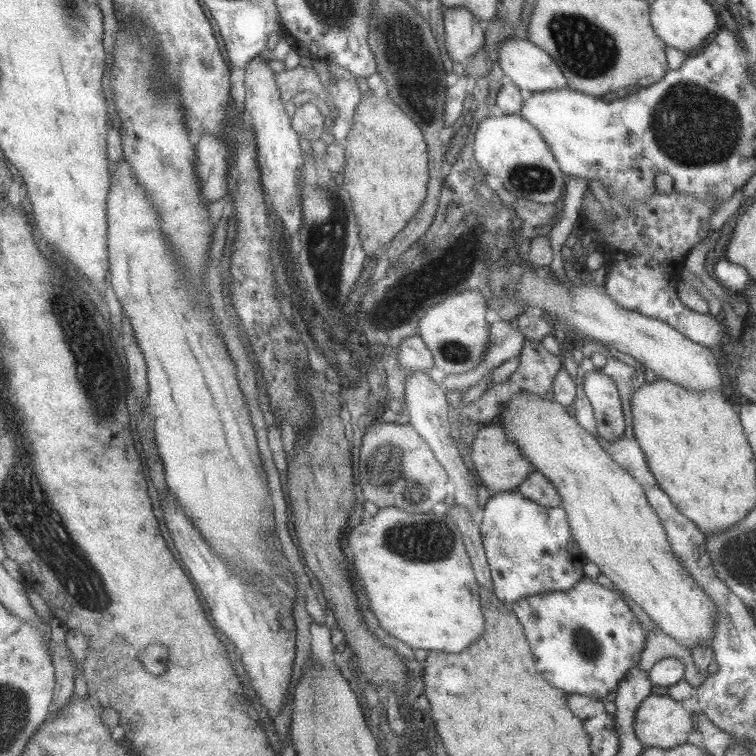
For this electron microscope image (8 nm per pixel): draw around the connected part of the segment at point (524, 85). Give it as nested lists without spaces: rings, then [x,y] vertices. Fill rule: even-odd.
[[[505,38],[499,50],[499,62],[511,82],[526,94],[566,87],[563,72],[540,45],[528,38]]]

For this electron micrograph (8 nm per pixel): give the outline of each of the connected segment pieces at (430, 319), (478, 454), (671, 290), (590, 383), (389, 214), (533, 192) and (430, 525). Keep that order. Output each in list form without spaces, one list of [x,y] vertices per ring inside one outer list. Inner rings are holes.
[[[474,289],[473,292],[463,292],[443,300],[420,320],[420,335],[433,353],[435,366],[446,375],[469,372],[486,357],[484,354],[488,351],[491,332],[487,310],[490,309],[485,304],[483,294]]]
[[[491,423],[480,425],[471,448],[471,459],[480,480],[491,496],[503,491],[516,490],[525,479],[536,470],[536,466],[521,452],[521,449],[508,438],[504,426]]]
[[[589,189],[583,192],[583,197],[578,212],[578,220],[583,234],[589,234],[594,241],[593,246],[602,247],[603,258],[609,261],[608,276],[604,282],[604,288],[609,298],[630,311],[638,312],[643,316],[660,320],[680,332],[685,338],[697,344],[722,346],[727,341],[726,332],[723,325],[711,315],[701,314],[687,308],[676,295],[677,278],[684,272],[683,261],[689,252],[698,242],[701,242],[710,232],[709,216],[714,210],[703,201],[681,194],[672,192],[670,194],[651,194],[649,200],[643,203],[635,203],[632,207],[623,205],[620,200],[609,197],[611,210],[614,212],[614,219],[609,221],[609,217],[603,211],[599,201],[591,194]]]
[[[594,370],[584,376],[583,388],[594,412],[598,435],[608,441],[621,438],[624,433],[624,416],[613,380]]]
[[[368,90],[357,105],[355,122],[344,142],[347,163],[342,174],[343,187],[353,199],[357,220],[360,224],[360,239],[368,254],[381,254],[391,244],[397,234],[401,232],[417,214],[419,206],[427,198],[427,184],[429,184],[430,155],[428,142],[417,121],[408,116],[387,91]]]
[[[491,116],[481,122],[481,128],[475,139],[475,157],[480,166],[492,175],[496,183],[509,190],[516,198],[525,198],[545,204],[558,204],[565,192],[565,185],[568,177],[560,171],[552,150],[545,144],[545,138],[541,132],[521,116]]]
[[[399,507],[378,509],[373,517],[365,518],[348,532],[348,546],[352,550],[356,578],[369,598],[371,610],[391,637],[395,636],[413,648],[463,652],[485,634],[487,624],[481,601],[481,584],[463,533],[449,515],[432,512],[413,514]]]

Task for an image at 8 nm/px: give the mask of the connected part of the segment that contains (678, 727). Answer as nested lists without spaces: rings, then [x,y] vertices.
[[[647,695],[634,710],[633,734],[637,741],[645,747],[671,748],[685,743],[687,736],[695,730],[692,714],[686,712],[681,705],[669,695]]]

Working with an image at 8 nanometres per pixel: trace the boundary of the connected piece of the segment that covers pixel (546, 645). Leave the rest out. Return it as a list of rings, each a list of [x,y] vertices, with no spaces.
[[[583,577],[567,590],[550,590],[537,595],[514,601],[512,612],[519,618],[523,632],[531,643],[533,654],[537,656],[537,668],[549,680],[549,684],[557,684],[567,694],[578,694],[601,699],[611,690],[615,690],[631,666],[640,660],[643,650],[645,631],[635,618],[620,594],[613,592],[599,583]]]

